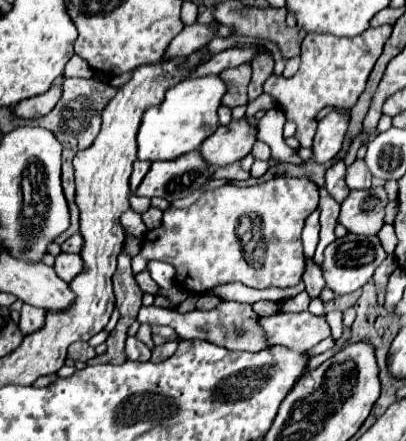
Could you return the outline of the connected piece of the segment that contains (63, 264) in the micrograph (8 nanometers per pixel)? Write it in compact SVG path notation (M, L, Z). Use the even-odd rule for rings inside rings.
M60 254L56 258L56 264L54 264L54 270L56 274L64 280L64 282L72 282L80 272L86 270L84 266L84 260L78 256L78 254Z

